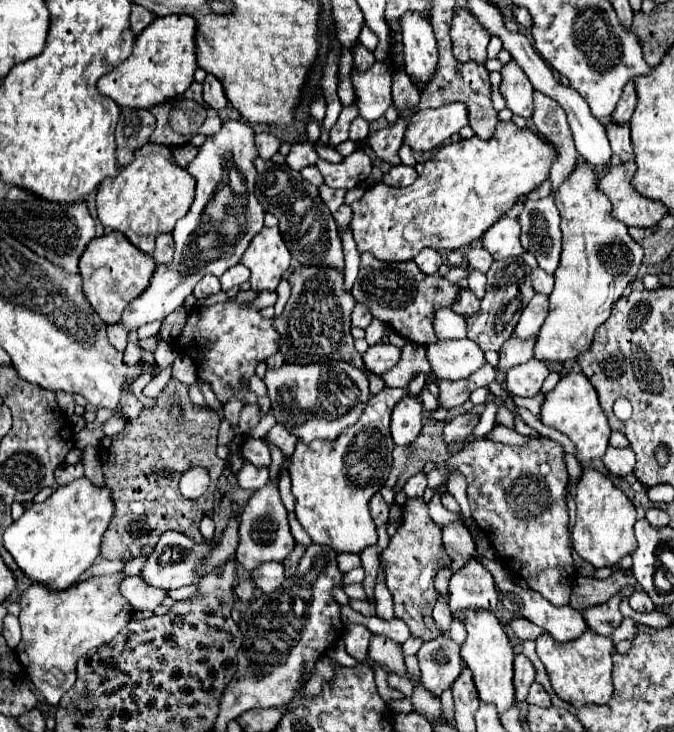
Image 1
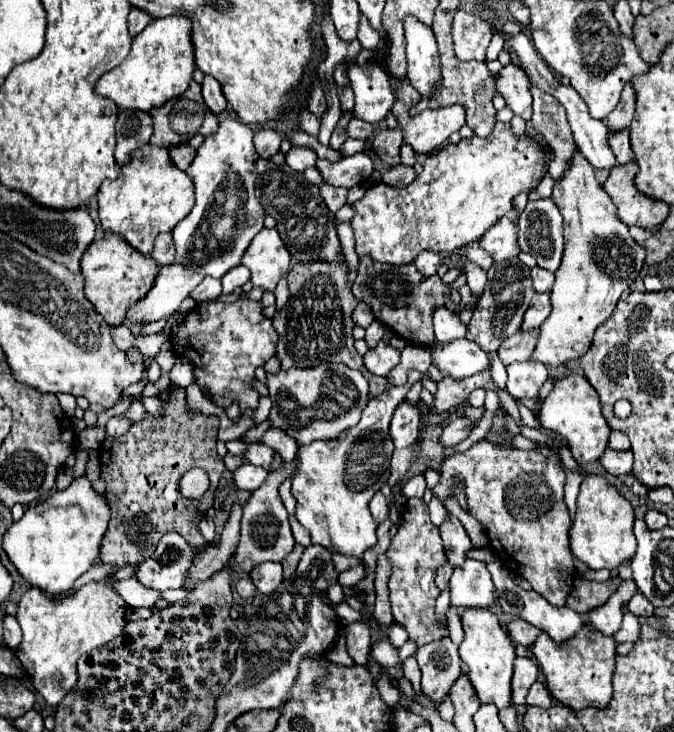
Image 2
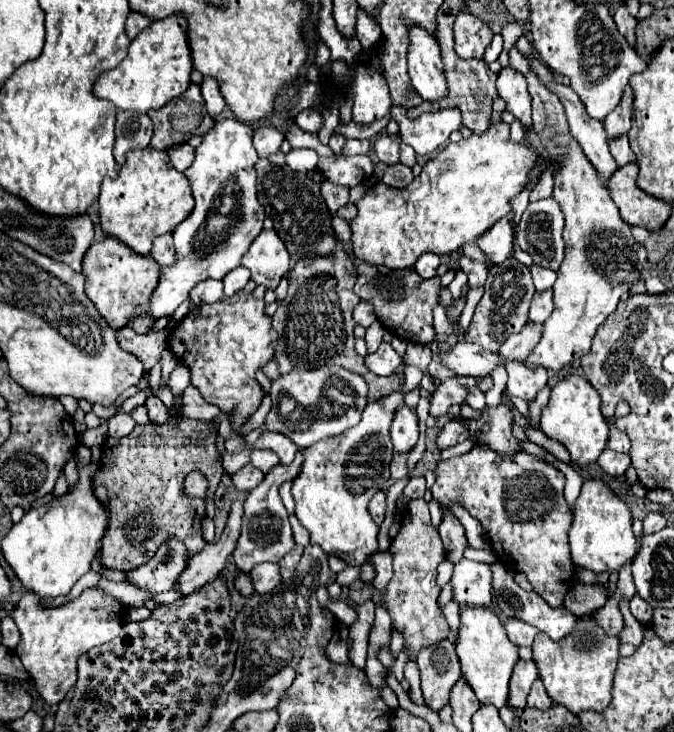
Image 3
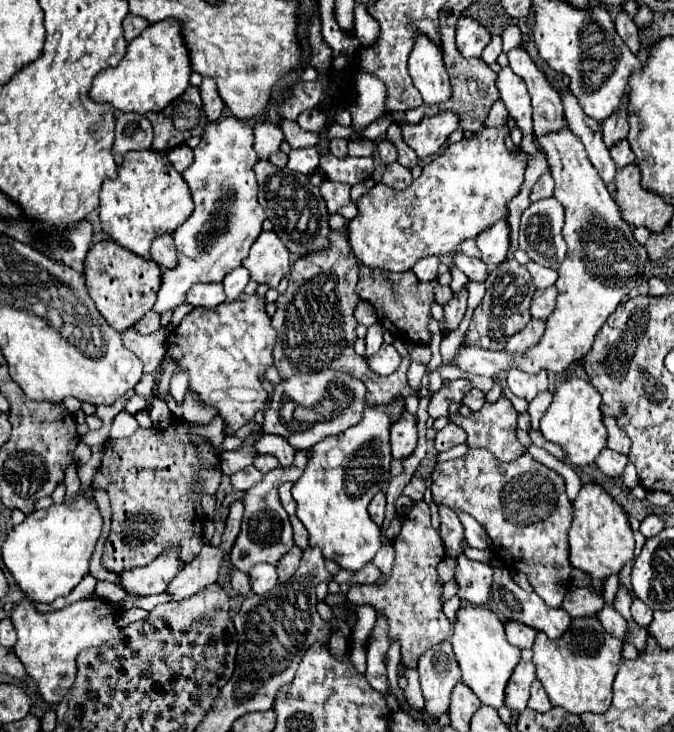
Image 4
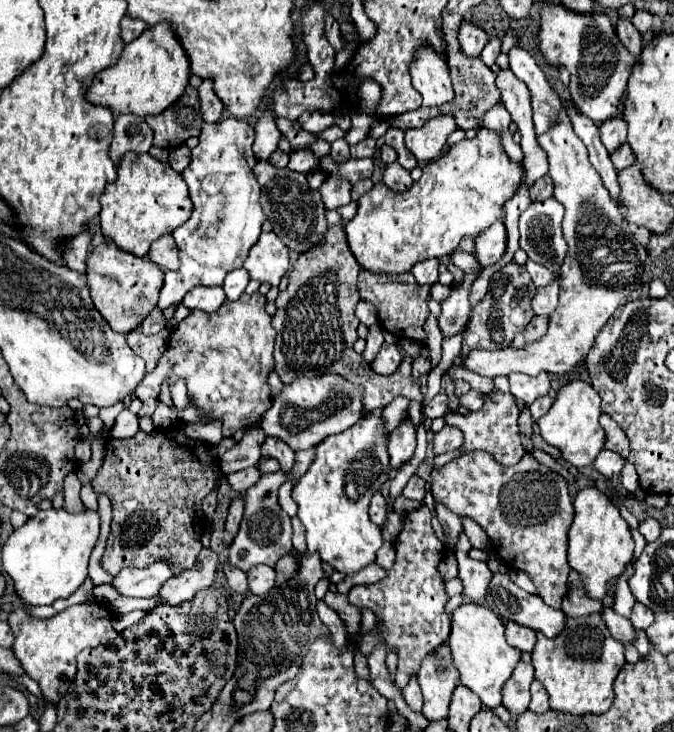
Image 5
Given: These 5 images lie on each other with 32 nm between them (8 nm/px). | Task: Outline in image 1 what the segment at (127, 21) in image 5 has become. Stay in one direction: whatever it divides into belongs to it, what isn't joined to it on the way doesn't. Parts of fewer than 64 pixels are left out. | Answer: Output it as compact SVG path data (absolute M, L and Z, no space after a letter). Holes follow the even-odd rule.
M132 4L132 14L130 14L130 20L132 20L132 32L140 34L156 16L152 16L150 10L146 10L144 6L140 4Z

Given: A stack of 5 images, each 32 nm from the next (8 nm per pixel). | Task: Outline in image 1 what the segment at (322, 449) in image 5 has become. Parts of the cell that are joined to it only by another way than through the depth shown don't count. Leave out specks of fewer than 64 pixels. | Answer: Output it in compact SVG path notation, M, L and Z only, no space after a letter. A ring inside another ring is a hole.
M384 388L376 396L368 400L368 406L364 408L360 420L346 428L336 440L316 440L314 446L304 444L302 440L296 442L296 448L292 456L288 458L288 472L292 480L292 494L296 500L294 514L302 528L310 534L312 542L332 546L336 552L356 552L364 546L372 546L378 542L376 526L370 518L368 500L386 484L390 468L392 468L392 448L394 440L390 436L390 414L396 402L406 394L404 388Z

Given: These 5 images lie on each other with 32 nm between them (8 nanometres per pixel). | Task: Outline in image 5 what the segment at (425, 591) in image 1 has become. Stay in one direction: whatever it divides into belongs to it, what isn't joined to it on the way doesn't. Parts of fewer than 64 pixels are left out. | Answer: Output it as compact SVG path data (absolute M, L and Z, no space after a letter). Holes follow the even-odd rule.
M420 506L404 518L404 528L394 542L396 560L390 574L380 580L380 584L354 586L348 593L352 604L360 608L370 608L382 622L382 634L366 634L360 642L360 650L364 656L370 654L372 646L378 640L384 640L390 648L398 648L398 672L396 672L396 686L402 690L408 684L408 676L418 672L420 660L438 644L446 642L450 636L450 618L444 612L446 592L444 582L438 574L438 562L444 554L444 544L434 534L430 524L430 510L428 506Z

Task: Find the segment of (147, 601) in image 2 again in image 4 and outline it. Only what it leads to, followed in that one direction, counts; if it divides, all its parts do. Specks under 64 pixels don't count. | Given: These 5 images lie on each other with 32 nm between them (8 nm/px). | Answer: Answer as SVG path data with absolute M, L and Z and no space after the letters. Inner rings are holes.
M100 580L96 584L96 590L94 592L98 592L100 598L112 600L112 602L120 602L120 600L128 600L128 598L140 598L138 594L128 592L124 586L120 586L116 582L106 582L106 580Z

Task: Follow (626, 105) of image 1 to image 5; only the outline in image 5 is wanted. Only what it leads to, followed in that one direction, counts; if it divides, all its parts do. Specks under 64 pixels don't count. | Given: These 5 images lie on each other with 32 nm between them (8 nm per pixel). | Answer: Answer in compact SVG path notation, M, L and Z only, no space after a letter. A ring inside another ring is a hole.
M622 114L606 120L600 126L600 138L602 138L604 146L608 148L608 152L614 152L626 140L626 130L628 130L628 124L622 118Z

